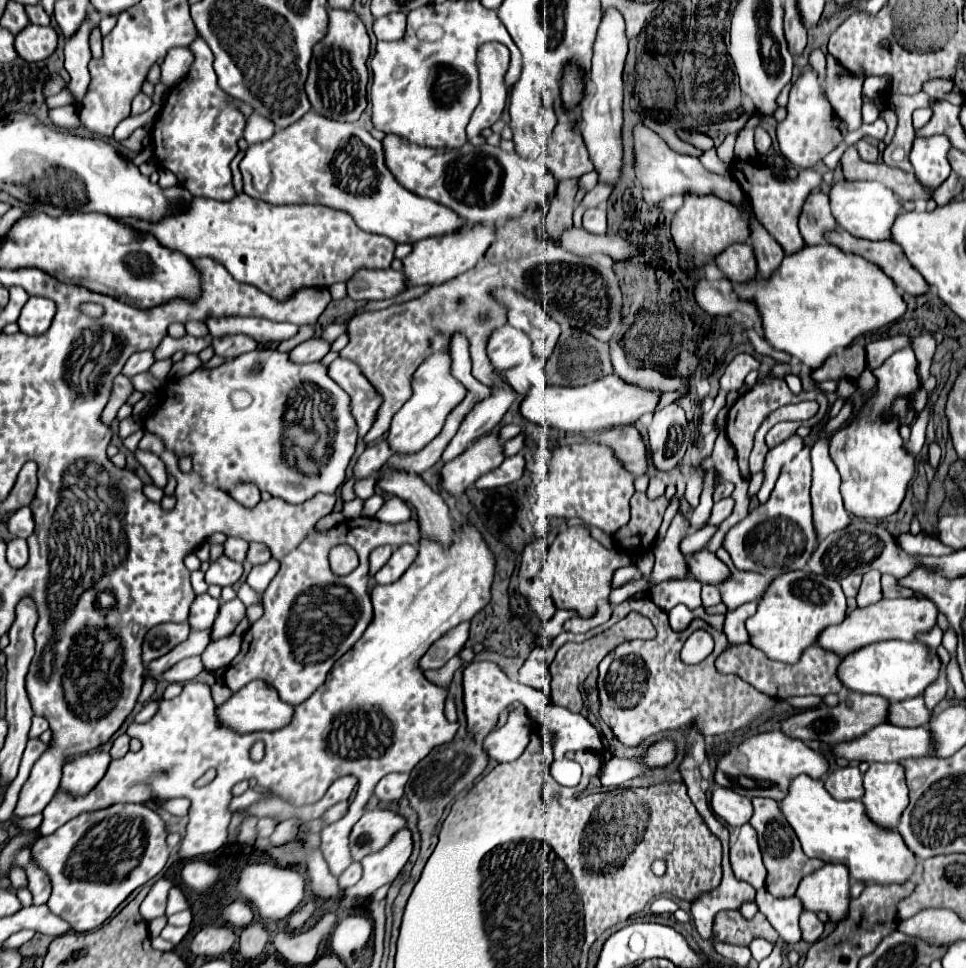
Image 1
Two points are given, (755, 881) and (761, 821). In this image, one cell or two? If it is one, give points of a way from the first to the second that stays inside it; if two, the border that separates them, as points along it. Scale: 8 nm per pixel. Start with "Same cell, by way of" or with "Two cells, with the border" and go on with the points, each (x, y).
Two cells, with the border (750, 822), (750, 825), (756, 830), (763, 864), (767, 871), (765, 888)

